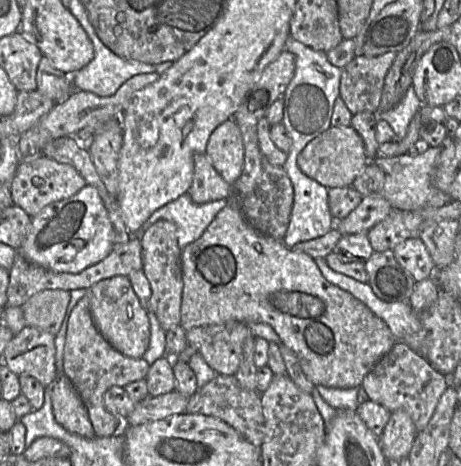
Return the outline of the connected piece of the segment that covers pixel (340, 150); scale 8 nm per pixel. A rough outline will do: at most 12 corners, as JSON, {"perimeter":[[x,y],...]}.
{"perimeter":[[350,126],[329,128],[297,157],[327,188],[350,187],[367,163]]}

